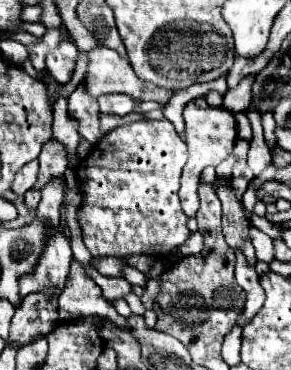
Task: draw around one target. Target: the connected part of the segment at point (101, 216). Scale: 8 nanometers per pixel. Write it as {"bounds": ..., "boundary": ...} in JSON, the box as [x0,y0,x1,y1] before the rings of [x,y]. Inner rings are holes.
{"bounds":[77,120,190,258],"boundary":[[[140,120],[124,124],[92,146],[90,154],[80,162],[77,175],[83,185],[78,220],[83,242],[94,258],[130,254],[168,256],[172,250],[176,250],[190,238],[190,230],[186,228],[188,216],[182,212],[178,198],[180,174],[186,160],[186,144],[168,120]]]}

